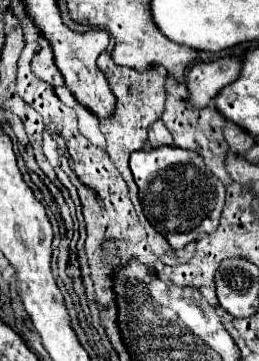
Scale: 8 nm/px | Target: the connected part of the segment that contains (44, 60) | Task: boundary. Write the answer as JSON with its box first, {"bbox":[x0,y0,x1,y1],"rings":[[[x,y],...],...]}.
{"bbox":[32,44,64,88],"rings":[[[44,44],[42,50],[34,56],[34,60],[32,60],[32,72],[34,72],[40,80],[44,80],[48,86],[52,86],[52,88],[58,88],[58,86],[64,84],[62,74],[58,72],[58,68],[56,68],[56,64],[54,64],[52,48],[50,48],[48,44]]]}

